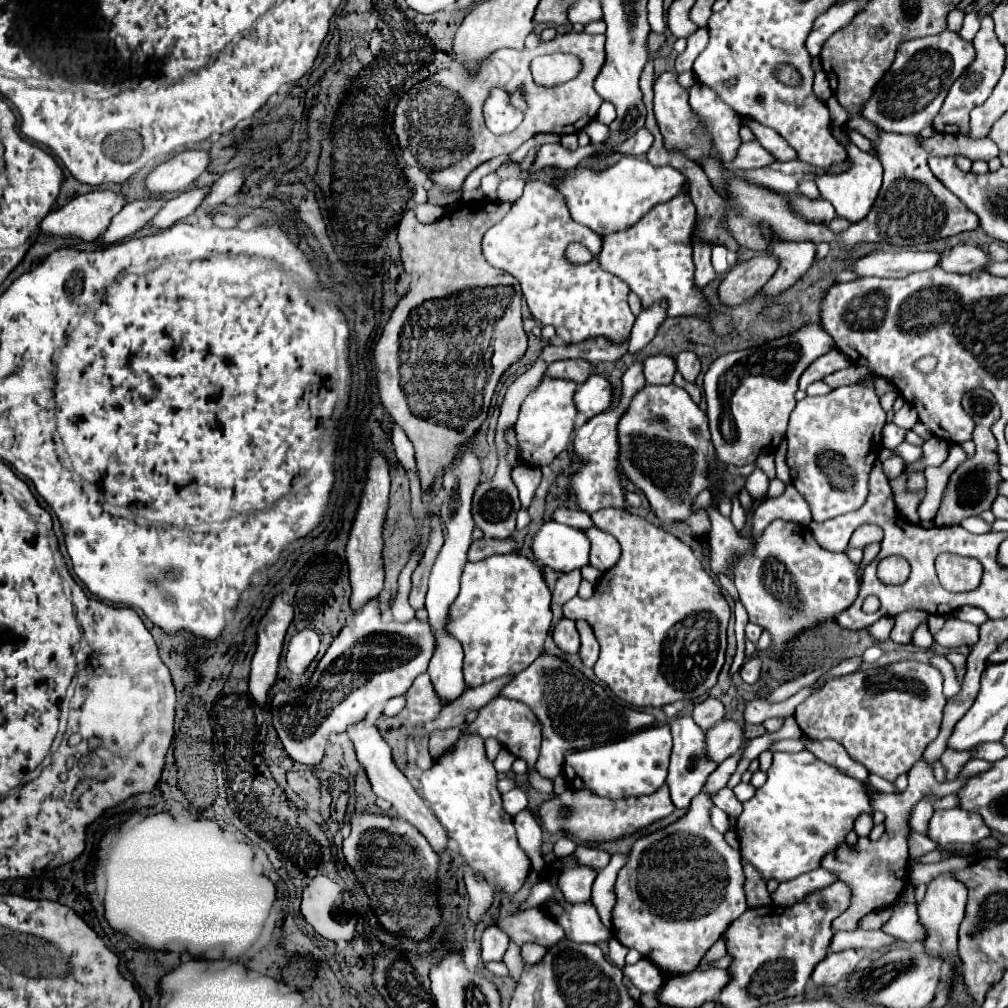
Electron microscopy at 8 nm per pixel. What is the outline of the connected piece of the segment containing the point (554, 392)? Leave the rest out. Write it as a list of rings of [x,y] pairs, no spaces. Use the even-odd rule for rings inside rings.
[[[542,378],[540,386],[536,386],[536,390],[528,394],[528,398],[524,398],[516,422],[516,440],[518,440],[522,462],[536,468],[544,468],[552,464],[552,460],[568,446],[570,434],[574,430],[574,418],[578,414],[572,400],[576,388],[578,384],[570,380]]]

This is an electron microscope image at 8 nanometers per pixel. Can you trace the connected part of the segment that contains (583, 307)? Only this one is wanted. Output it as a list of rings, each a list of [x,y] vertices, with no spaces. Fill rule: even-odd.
[[[530,178],[530,180],[526,180],[524,194],[512,204],[510,212],[496,226],[492,226],[486,232],[486,236],[482,240],[482,252],[494,268],[500,268],[500,270],[512,274],[520,282],[522,294],[528,302],[532,316],[542,326],[548,326],[548,324],[554,326],[556,334],[564,342],[580,342],[590,336],[608,336],[614,342],[628,338],[630,328],[636,320],[628,308],[628,302],[626,302],[626,296],[630,292],[628,286],[620,278],[604,272],[598,266],[596,258],[594,258],[594,262],[588,262],[588,264],[570,262],[564,256],[564,252],[566,252],[568,244],[574,244],[574,242],[580,242],[582,246],[586,246],[594,256],[600,252],[600,246],[602,246],[602,238],[596,232],[588,230],[586,226],[582,226],[570,218],[568,208],[564,204],[564,198],[560,196],[560,192],[556,188],[552,188],[540,180]]]

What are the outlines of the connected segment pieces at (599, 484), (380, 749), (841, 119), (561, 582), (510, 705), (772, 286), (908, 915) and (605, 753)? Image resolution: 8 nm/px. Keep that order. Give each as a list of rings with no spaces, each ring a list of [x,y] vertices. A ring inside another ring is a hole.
[[[632,364],[622,376],[622,396],[618,406],[600,412],[600,416],[592,416],[584,426],[578,428],[574,436],[574,454],[580,460],[580,468],[570,476],[570,494],[580,510],[594,514],[602,508],[626,508],[626,488],[622,486],[622,470],[618,462],[618,422],[626,414],[632,398],[646,386],[642,376],[642,364]]]
[[[364,722],[360,724],[354,724],[352,728],[348,728],[348,736],[350,740],[354,742],[354,748],[356,748],[356,756],[358,756],[358,762],[364,766],[366,774],[368,774],[368,780],[372,784],[372,790],[376,796],[388,800],[392,804],[392,812],[398,816],[398,818],[404,818],[406,822],[410,822],[412,826],[416,826],[424,836],[426,840],[432,844],[434,852],[436,854],[442,854],[446,852],[448,848],[448,834],[444,830],[444,826],[438,822],[438,818],[432,814],[432,810],[428,808],[428,804],[416,794],[416,790],[412,788],[412,784],[408,782],[408,778],[396,768],[396,764],[392,762],[392,752],[390,752],[390,746],[382,740],[380,732],[376,730],[376,726],[366,726]]]
[[[836,96],[828,98],[828,100],[826,100],[826,106],[828,106],[828,110],[830,110],[830,118],[832,118],[832,124],[834,124],[834,126],[844,126],[844,124],[848,122],[850,112],[848,112],[848,108],[840,106],[840,102],[836,100]]]
[[[572,570],[568,574],[562,574],[556,582],[556,588],[552,592],[552,600],[556,604],[564,604],[568,602],[570,598],[574,598],[578,594],[578,586],[580,586],[580,580],[582,580],[582,574],[580,570]]]
[[[492,698],[486,706],[478,710],[478,718],[468,726],[468,734],[478,734],[482,740],[496,738],[510,754],[516,758],[522,758],[528,762],[528,766],[536,764],[538,752],[540,752],[540,722],[536,716],[526,708],[522,702],[508,700],[508,698]]]
[[[760,222],[760,230],[764,238],[768,240],[768,250],[780,260],[780,266],[776,274],[770,278],[770,282],[764,286],[764,294],[768,298],[778,296],[786,288],[790,288],[814,262],[816,258],[816,244],[814,242],[792,242],[776,238],[772,226],[768,222]]]
[[[902,904],[894,906],[894,912],[888,922],[882,924],[882,932],[906,942],[906,944],[918,944],[924,936],[922,928],[918,926],[918,914],[914,904]]]
[[[662,724],[634,732],[618,742],[578,752],[568,752],[564,762],[564,776],[570,788],[574,790],[588,788],[594,794],[606,798],[652,794],[666,782],[670,750],[672,750],[672,734],[668,724]]]

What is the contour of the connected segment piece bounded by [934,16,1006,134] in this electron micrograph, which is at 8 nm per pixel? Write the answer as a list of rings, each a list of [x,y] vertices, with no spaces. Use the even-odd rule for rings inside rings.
[[[990,16],[982,18],[982,26],[976,34],[976,38],[972,40],[974,48],[976,48],[976,60],[968,66],[968,70],[952,84],[944,106],[940,108],[940,112],[934,118],[934,130],[940,134],[968,134],[970,130],[970,122],[968,122],[968,114],[974,106],[980,106],[980,102],[988,100],[988,94],[992,94],[996,82],[1000,80],[1004,62],[1006,62],[1006,52],[1004,46],[998,42],[996,34],[994,34],[994,24]]]

